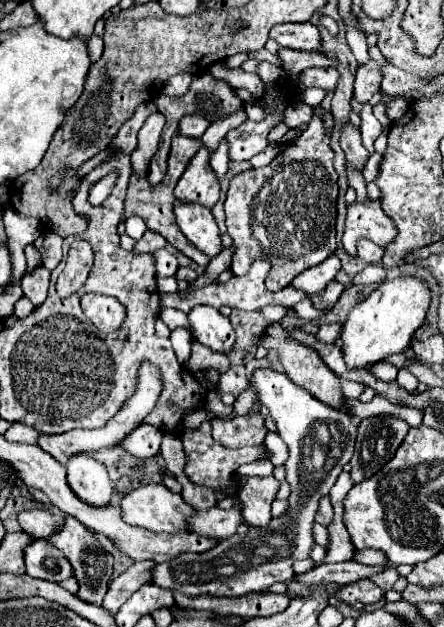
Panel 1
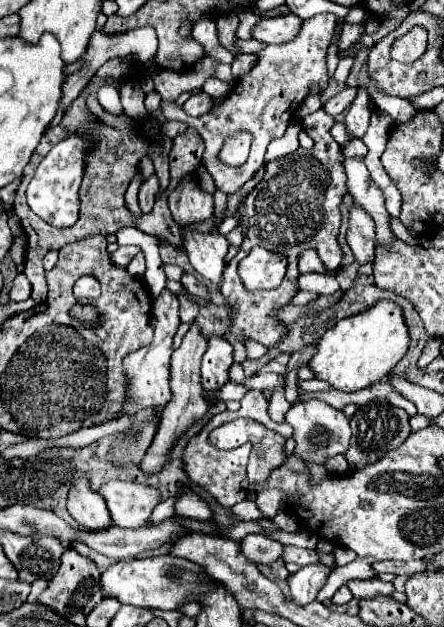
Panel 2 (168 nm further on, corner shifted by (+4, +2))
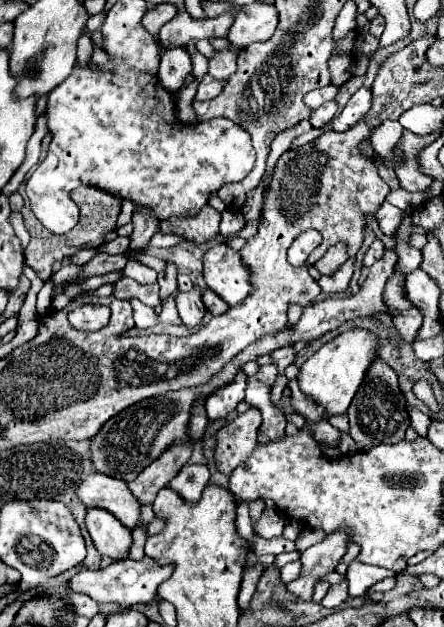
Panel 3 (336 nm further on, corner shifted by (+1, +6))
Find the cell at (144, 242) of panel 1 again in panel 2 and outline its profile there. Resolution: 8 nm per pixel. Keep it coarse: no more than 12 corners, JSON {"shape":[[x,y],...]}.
{"shape":[[118,247],[110,259],[116,267],[126,267],[140,247]]}

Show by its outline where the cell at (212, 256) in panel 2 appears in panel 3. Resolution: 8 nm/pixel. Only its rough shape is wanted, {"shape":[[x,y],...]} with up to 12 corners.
{"shape":[[227,243],[203,253],[209,289],[229,305],[251,293],[249,271]]}

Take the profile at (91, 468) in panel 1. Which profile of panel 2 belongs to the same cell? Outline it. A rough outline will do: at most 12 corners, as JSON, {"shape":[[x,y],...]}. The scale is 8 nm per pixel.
{"shape":[[80,479],[70,489],[68,511],[84,531],[112,525],[100,493]]}

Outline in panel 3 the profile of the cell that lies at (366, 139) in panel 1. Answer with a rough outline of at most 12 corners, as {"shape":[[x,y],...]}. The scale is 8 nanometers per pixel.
{"shape":[[361,89],[341,115],[331,121],[335,131],[347,131],[371,109],[371,91]]}

